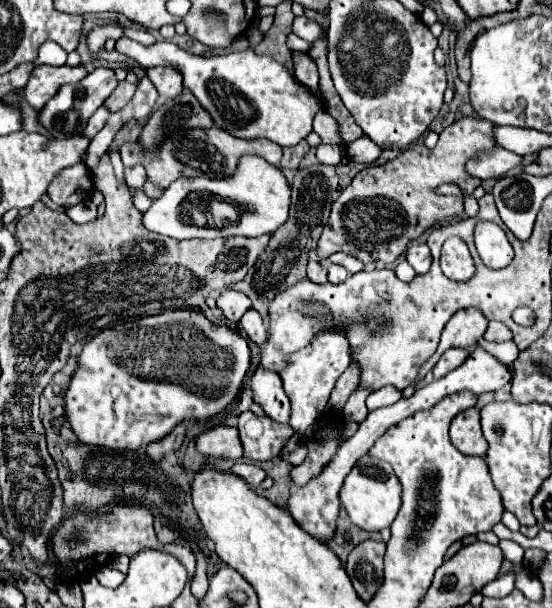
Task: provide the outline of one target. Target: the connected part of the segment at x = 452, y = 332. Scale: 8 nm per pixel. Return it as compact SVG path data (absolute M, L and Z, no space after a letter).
M465 308L465 310L459 310L457 314L453 314L451 320L443 328L437 352L421 368L421 374L417 380L421 380L435 366L435 362L439 360L439 356L445 350L449 350L449 348L467 348L467 350L477 348L485 330L487 330L487 320L477 308Z

